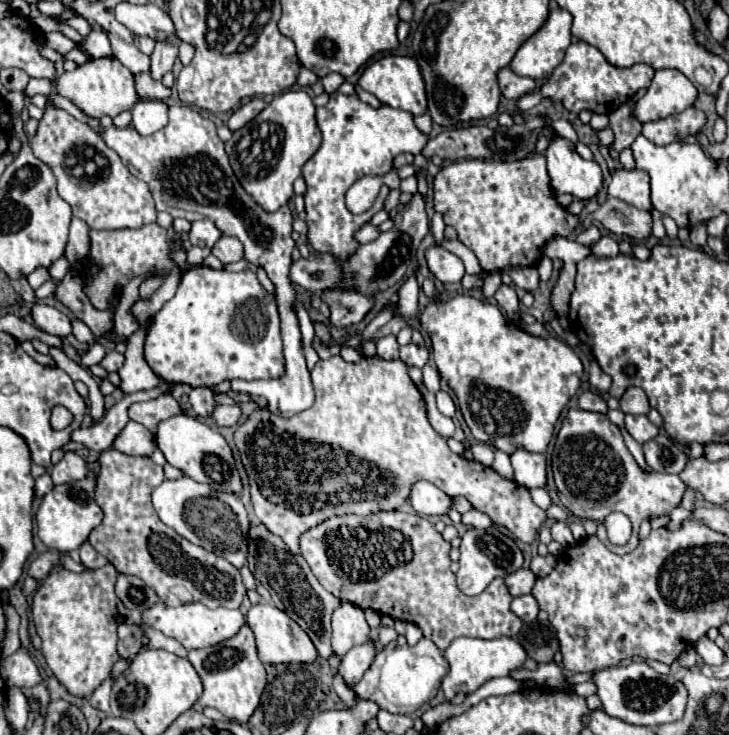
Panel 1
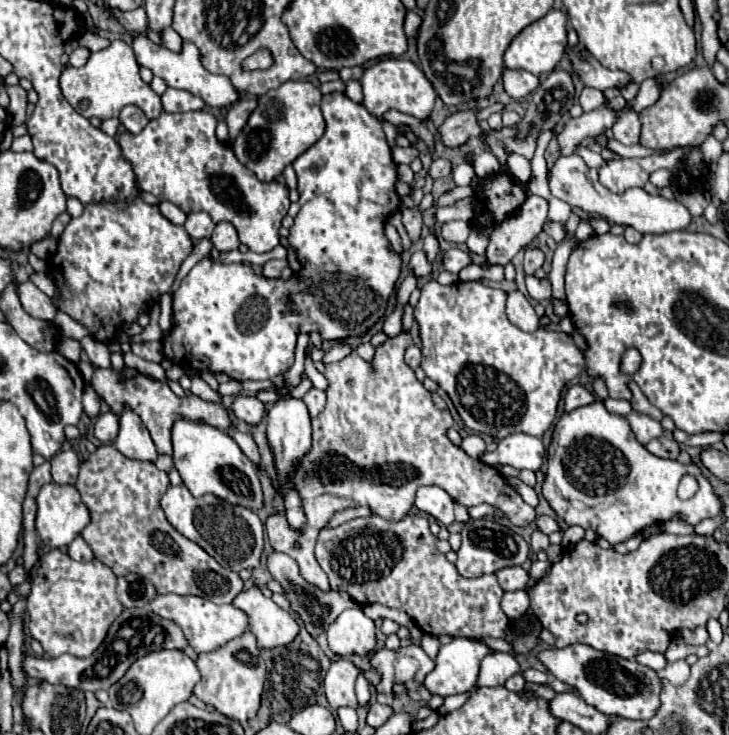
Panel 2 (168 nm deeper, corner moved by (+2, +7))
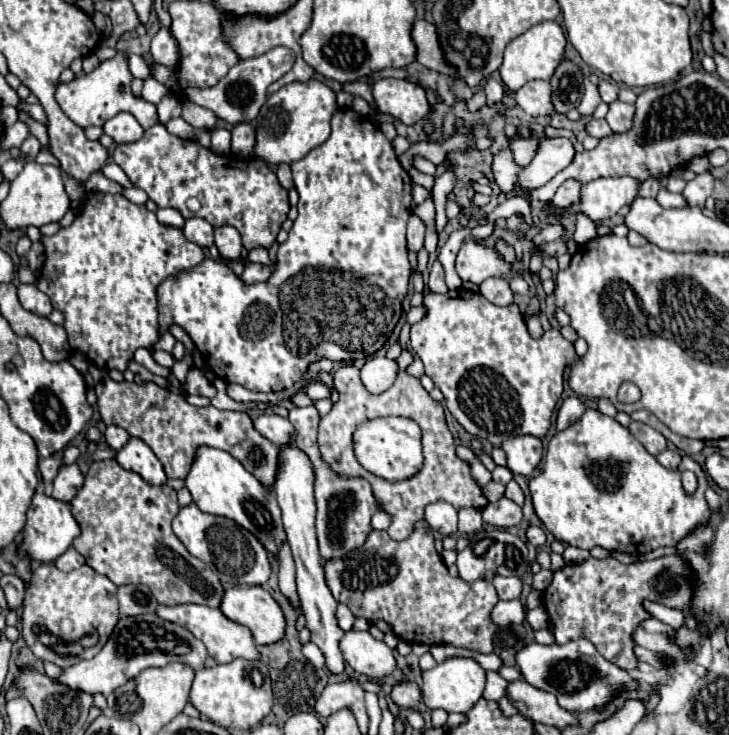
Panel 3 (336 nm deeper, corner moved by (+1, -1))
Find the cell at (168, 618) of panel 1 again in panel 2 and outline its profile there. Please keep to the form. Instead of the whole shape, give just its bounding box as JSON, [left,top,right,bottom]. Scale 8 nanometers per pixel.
[150,594,248,652]

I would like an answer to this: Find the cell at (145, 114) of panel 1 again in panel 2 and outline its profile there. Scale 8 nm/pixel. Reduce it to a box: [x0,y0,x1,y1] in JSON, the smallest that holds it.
[118,106,148,134]

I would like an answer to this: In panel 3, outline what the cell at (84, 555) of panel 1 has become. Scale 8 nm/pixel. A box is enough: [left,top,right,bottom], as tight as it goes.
[55,546,85,570]

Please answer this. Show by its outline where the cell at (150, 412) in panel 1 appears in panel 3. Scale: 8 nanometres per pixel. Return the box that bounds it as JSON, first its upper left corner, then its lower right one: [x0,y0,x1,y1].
[97,376,279,484]

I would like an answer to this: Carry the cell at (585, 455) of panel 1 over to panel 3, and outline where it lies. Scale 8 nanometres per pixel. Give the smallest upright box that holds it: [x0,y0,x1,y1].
[529,410,711,554]

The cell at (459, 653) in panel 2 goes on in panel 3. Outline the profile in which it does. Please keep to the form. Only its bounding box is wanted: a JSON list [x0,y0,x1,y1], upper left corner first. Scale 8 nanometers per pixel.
[421,656,487,712]

